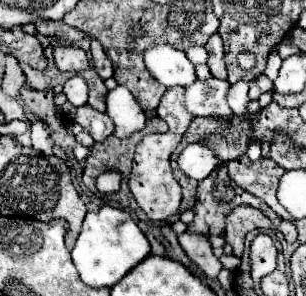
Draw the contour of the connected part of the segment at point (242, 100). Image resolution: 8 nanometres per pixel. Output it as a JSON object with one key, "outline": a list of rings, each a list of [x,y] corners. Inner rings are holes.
{"outline":[[[240,79],[238,83],[230,85],[230,109],[236,115],[246,115],[246,105],[248,105],[248,89],[254,79]]]}

